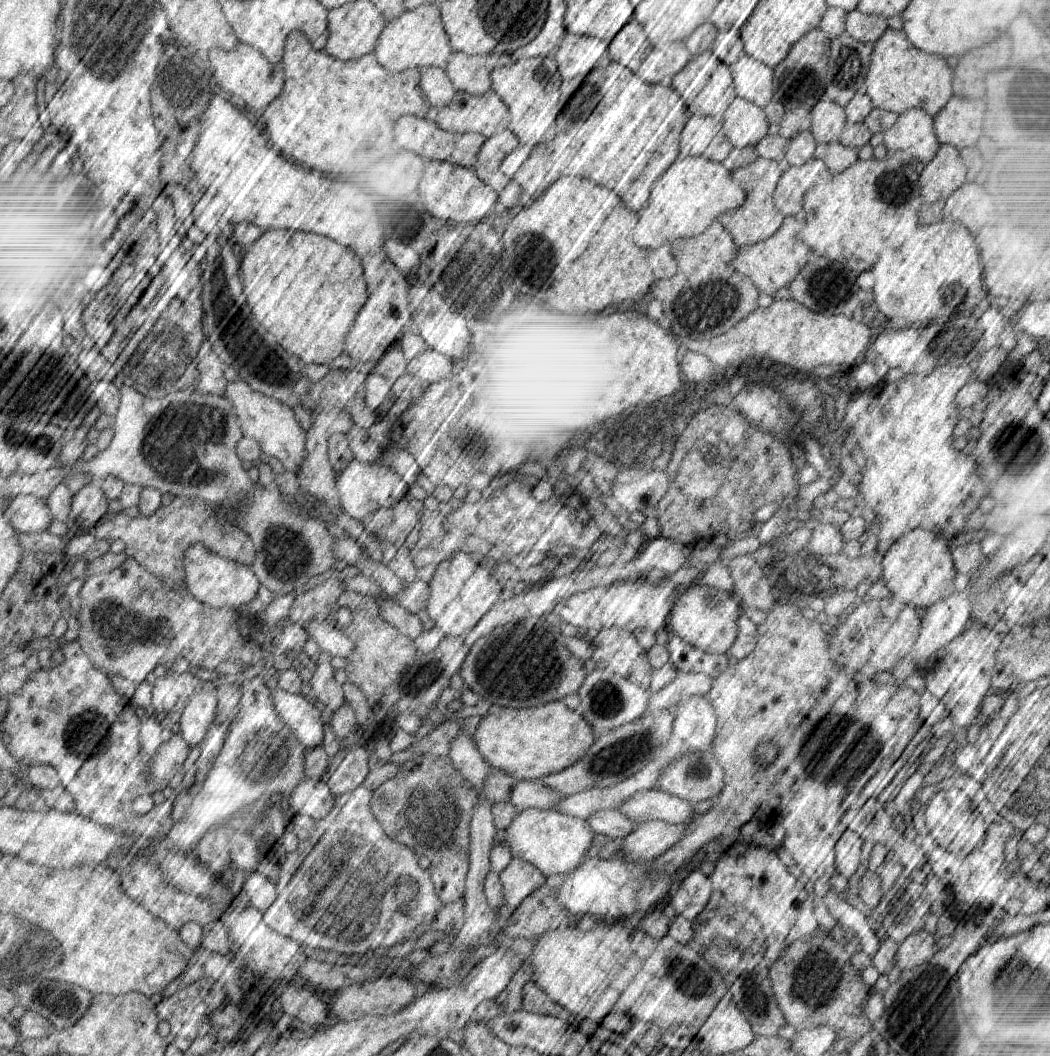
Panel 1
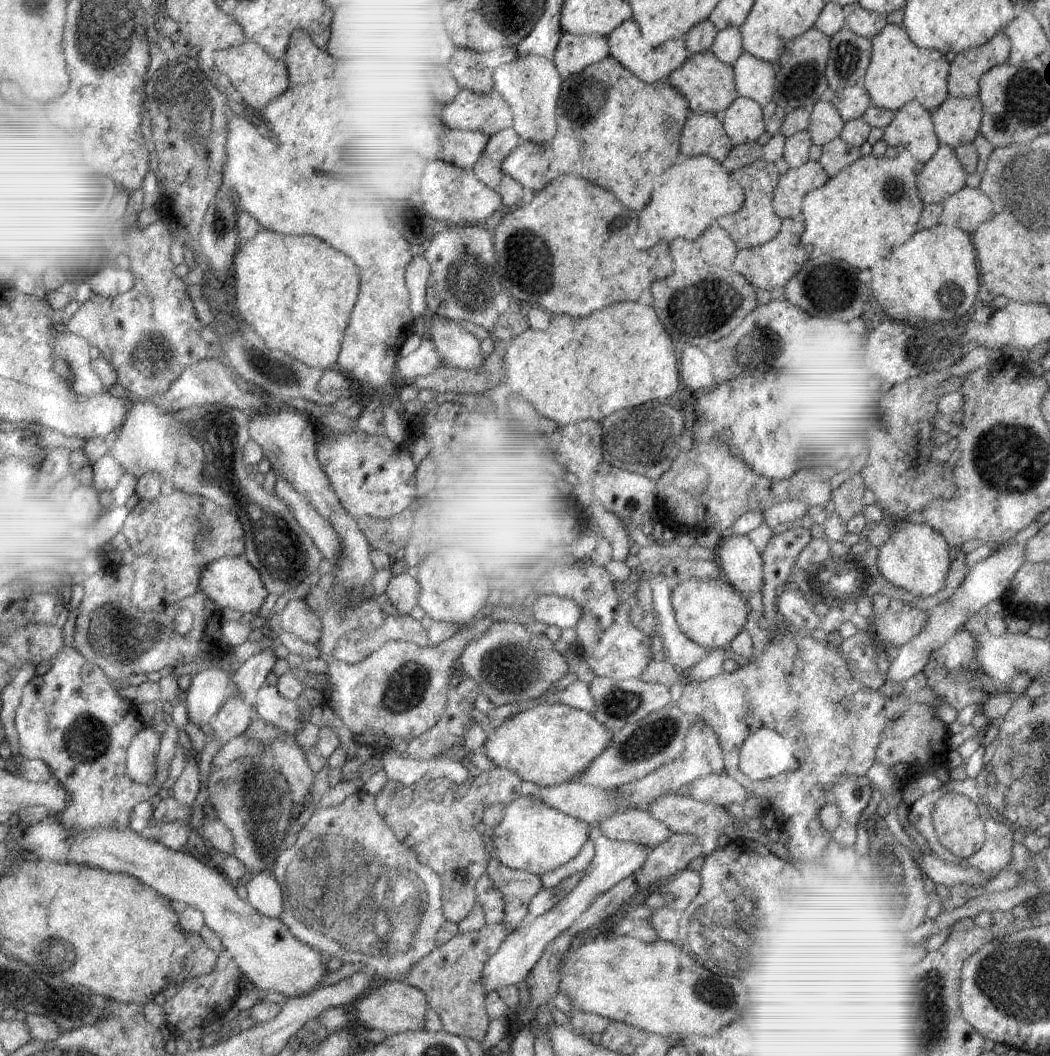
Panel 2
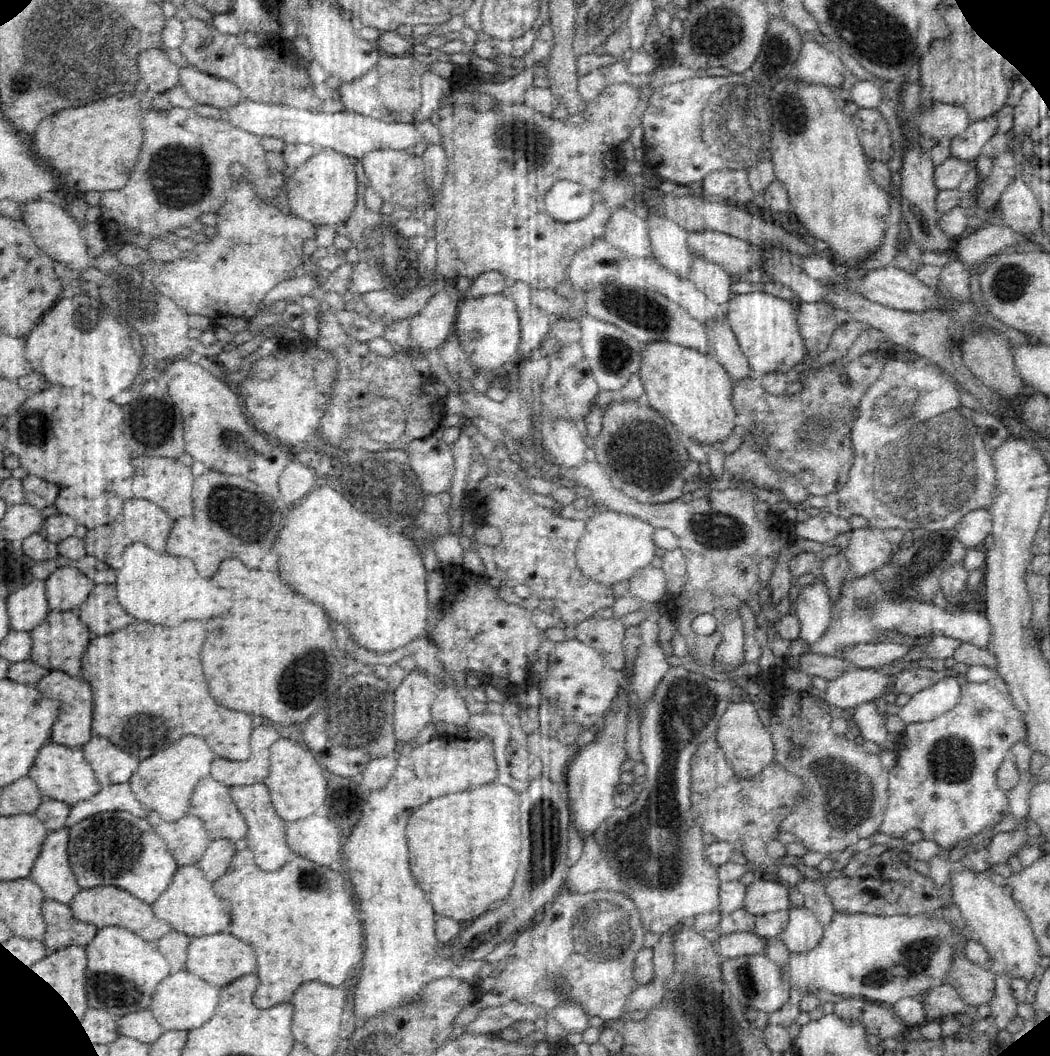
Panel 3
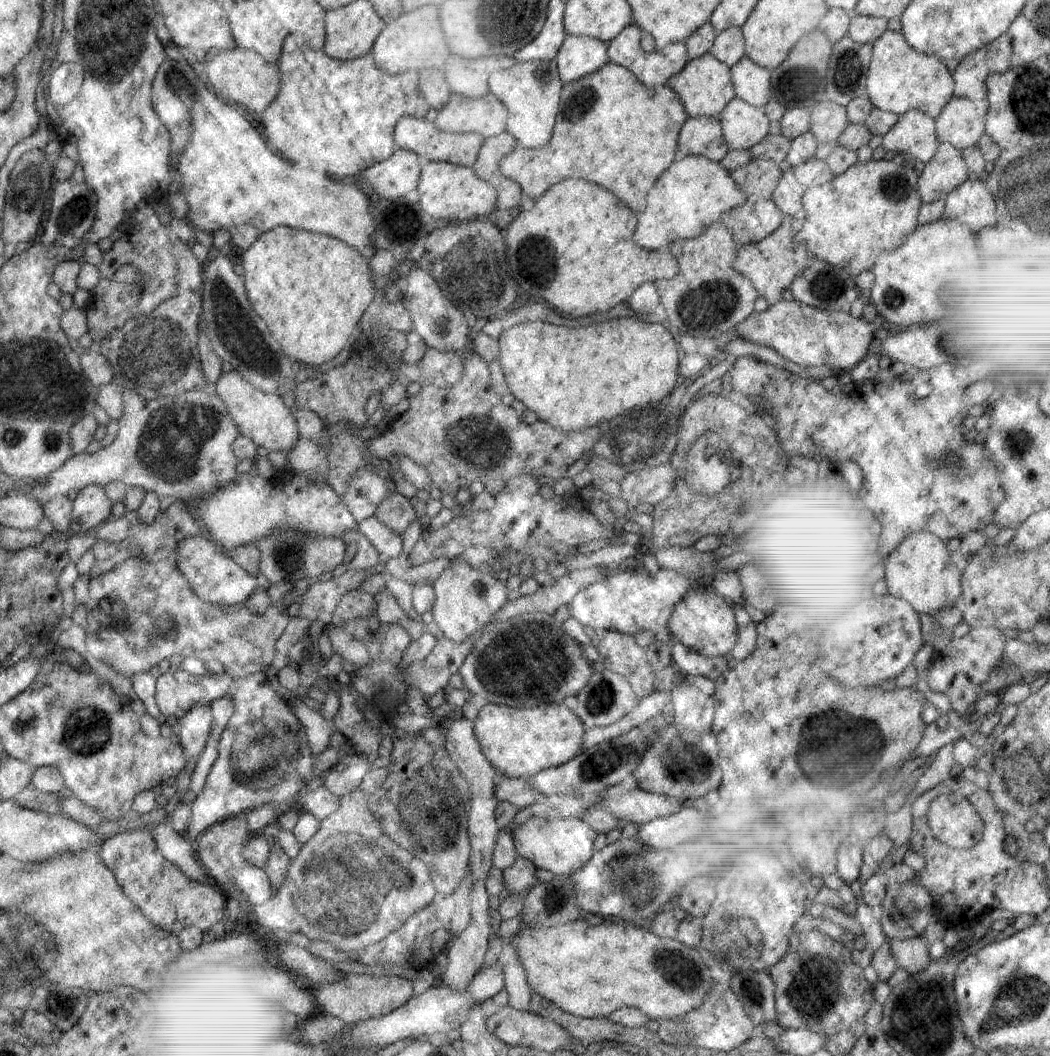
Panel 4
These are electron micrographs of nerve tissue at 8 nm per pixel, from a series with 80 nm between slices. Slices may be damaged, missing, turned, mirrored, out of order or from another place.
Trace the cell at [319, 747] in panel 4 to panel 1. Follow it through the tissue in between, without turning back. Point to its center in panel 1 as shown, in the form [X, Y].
[301, 716]

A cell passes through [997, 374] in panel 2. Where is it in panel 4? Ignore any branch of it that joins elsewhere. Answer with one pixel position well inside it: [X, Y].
[1036, 457]

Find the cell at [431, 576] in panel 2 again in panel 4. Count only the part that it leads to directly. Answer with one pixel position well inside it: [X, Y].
[466, 599]

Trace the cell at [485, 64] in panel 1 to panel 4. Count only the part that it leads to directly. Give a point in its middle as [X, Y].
[468, 78]

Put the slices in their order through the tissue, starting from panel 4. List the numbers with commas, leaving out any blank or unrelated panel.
4, 1, 3, 2

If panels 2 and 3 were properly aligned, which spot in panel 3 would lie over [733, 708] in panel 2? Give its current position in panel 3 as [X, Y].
[549, 254]

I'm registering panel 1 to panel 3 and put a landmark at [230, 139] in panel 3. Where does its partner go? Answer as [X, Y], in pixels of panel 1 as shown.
[1013, 517]

